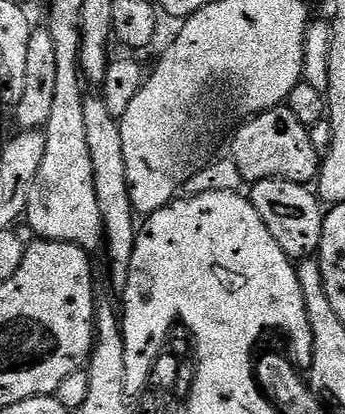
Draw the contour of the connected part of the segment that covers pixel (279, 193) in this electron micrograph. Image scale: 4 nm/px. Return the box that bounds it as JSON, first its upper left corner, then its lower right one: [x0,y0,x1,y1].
[250,178,326,262]

